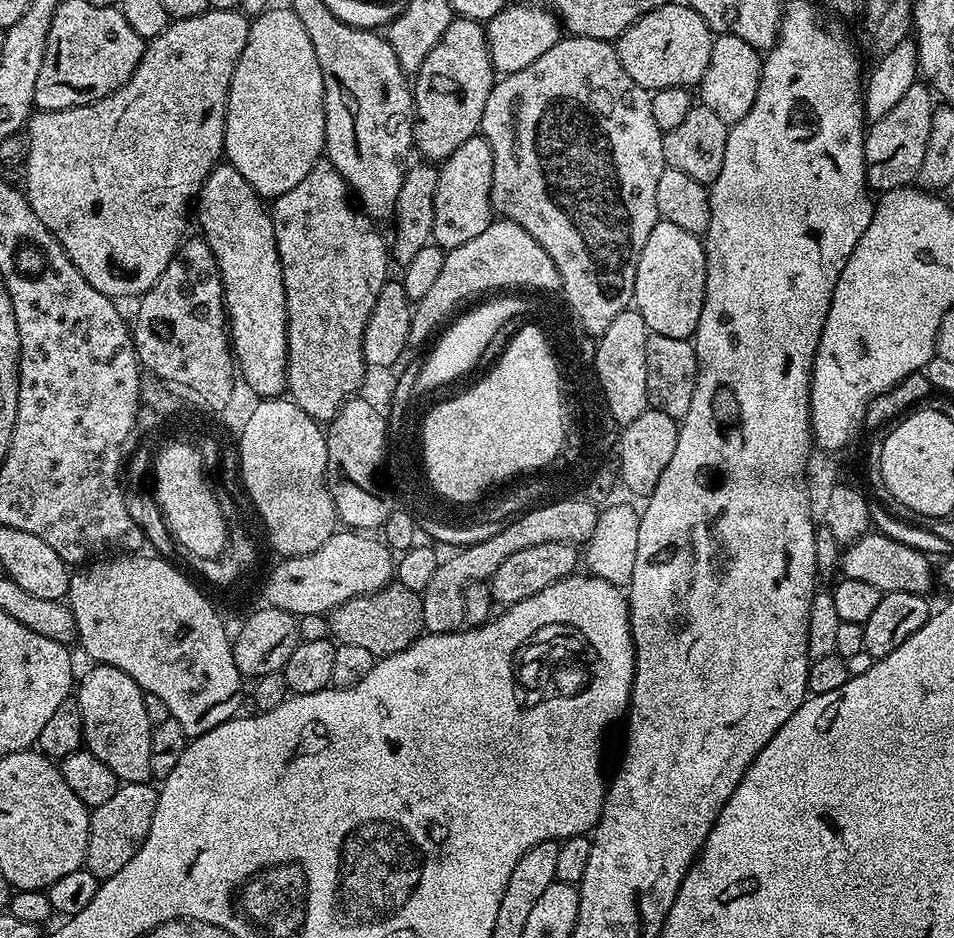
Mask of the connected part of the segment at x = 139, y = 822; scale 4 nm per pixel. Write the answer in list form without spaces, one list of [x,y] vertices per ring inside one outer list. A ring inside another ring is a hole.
[[[123,783],[114,797],[95,808],[89,815],[87,854],[84,865],[100,881],[108,880],[122,870],[141,848],[153,822],[159,791],[151,783]]]

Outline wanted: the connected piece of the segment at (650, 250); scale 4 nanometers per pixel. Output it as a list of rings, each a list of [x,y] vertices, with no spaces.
[[[657,220],[654,230],[650,230],[650,238],[646,238],[646,246],[642,246],[642,258],[638,258],[638,274],[634,278],[635,311],[642,314],[649,333],[666,334],[666,338],[695,337],[698,318],[702,318],[704,291],[706,290],[706,254],[701,237],[690,234],[686,230],[674,226],[674,222]]]

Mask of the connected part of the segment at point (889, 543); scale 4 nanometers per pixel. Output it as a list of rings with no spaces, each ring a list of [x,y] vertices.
[[[869,531],[867,536],[858,538],[843,549],[839,571],[847,578],[858,578],[858,582],[870,582],[870,586],[878,586],[881,594],[886,592],[928,594],[932,584],[934,588],[934,564],[932,568],[931,562],[918,549],[876,531]]]

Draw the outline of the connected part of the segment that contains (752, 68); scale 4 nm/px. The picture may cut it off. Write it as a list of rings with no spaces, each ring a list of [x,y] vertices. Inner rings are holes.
[[[734,34],[716,36],[710,50],[710,66],[706,66],[706,74],[701,78],[698,91],[699,103],[706,105],[722,122],[730,126],[737,124],[754,106],[754,98],[760,85],[761,53],[750,42],[742,42],[742,38],[734,38]]]

